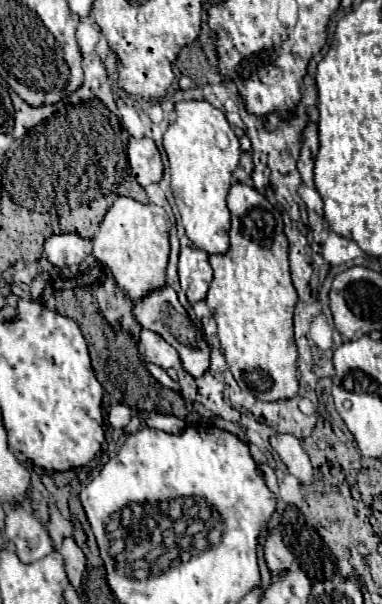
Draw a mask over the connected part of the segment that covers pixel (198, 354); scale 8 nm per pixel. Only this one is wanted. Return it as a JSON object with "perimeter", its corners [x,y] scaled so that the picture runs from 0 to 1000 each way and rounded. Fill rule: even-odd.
{"perimeter":[[[435,472],[429,478],[414,478],[408,485],[393,485],[387,492],[377,492],[377,498],[361,498],[356,508],[351,508],[351,525],[361,528],[361,535],[377,545],[414,551],[424,561],[435,561],[466,581],[476,608],[487,611],[487,618],[497,618],[503,624],[529,624],[545,614],[545,608],[550,608],[550,575],[534,565],[529,551],[503,538],[487,512],[471,505],[461,482],[450,475]]]}

